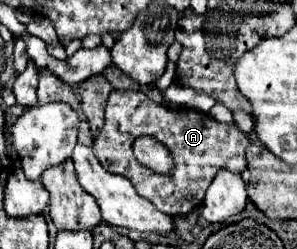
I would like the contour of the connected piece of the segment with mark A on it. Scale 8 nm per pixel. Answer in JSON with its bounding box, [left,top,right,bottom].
[93,91,251,217]

